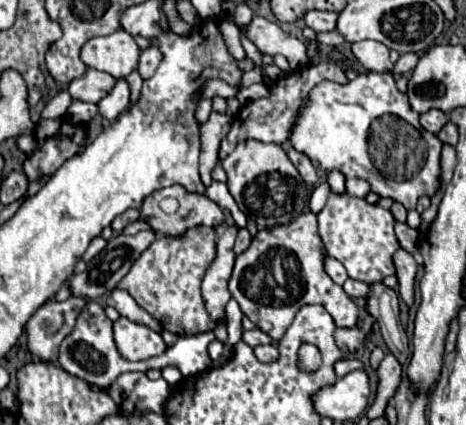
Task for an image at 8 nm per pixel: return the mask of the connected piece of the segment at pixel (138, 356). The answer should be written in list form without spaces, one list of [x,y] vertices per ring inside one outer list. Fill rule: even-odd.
[[[125,317],[113,323],[113,335],[119,353],[129,361],[141,361],[149,357],[163,355],[167,345],[159,333],[153,329],[133,323]]]

